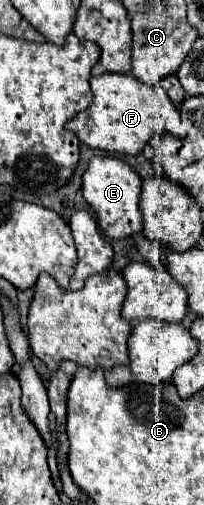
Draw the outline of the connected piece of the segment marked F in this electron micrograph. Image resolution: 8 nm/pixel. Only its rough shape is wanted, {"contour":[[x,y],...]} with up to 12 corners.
{"contour":[[91,78],[91,106],[67,122],[91,148],[135,156],[183,136],[159,86]]}

